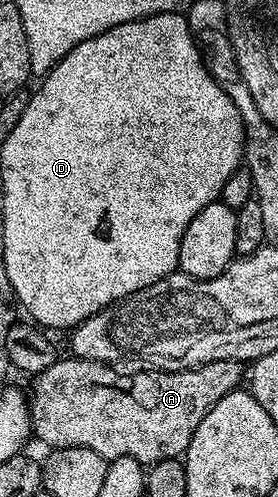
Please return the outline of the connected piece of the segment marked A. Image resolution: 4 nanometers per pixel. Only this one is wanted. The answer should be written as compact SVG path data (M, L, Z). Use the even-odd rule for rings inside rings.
M72 355L62 356L54 365L47 367L47 371L36 374L32 378L33 390L28 390L27 393L29 398L29 424L31 426L31 433L36 440L38 437L43 444L49 445L48 447L52 447L53 449L87 447L91 451L95 451L95 455L103 455L108 462L120 457L134 457L140 465L148 467L159 463L163 459L180 458L184 454L186 447L191 443L191 435L195 435L195 427L199 427L203 415L207 415L207 411L211 407L215 407L215 403L219 403L219 399L223 399L223 395L233 392L234 389L242 384L241 369L243 369L243 365L240 361L212 361L194 369L171 371L170 373L148 367L137 371L141 373L116 373L118 370L114 366L105 365L101 361L82 361L81 358Z

